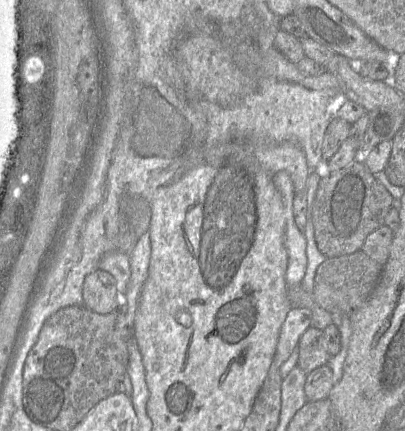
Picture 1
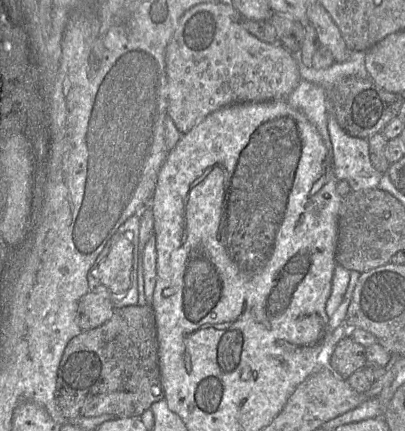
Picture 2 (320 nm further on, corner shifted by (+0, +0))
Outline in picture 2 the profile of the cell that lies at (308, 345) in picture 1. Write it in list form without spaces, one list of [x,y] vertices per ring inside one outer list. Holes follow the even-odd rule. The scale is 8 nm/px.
[[[352,338],[342,339],[335,347],[330,359],[330,367],[341,379],[347,379],[356,371],[366,368],[366,349]]]

